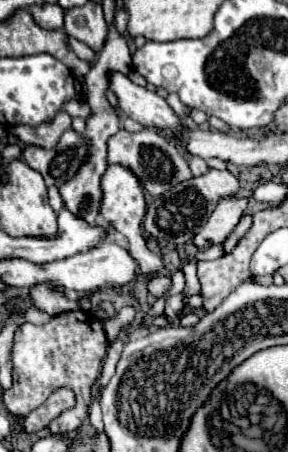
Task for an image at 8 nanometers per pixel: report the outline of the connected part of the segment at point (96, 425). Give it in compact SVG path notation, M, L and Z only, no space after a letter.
M93 400L89 407L89 425L95 435L101 435L103 431L103 421L101 421L101 407L97 400Z

